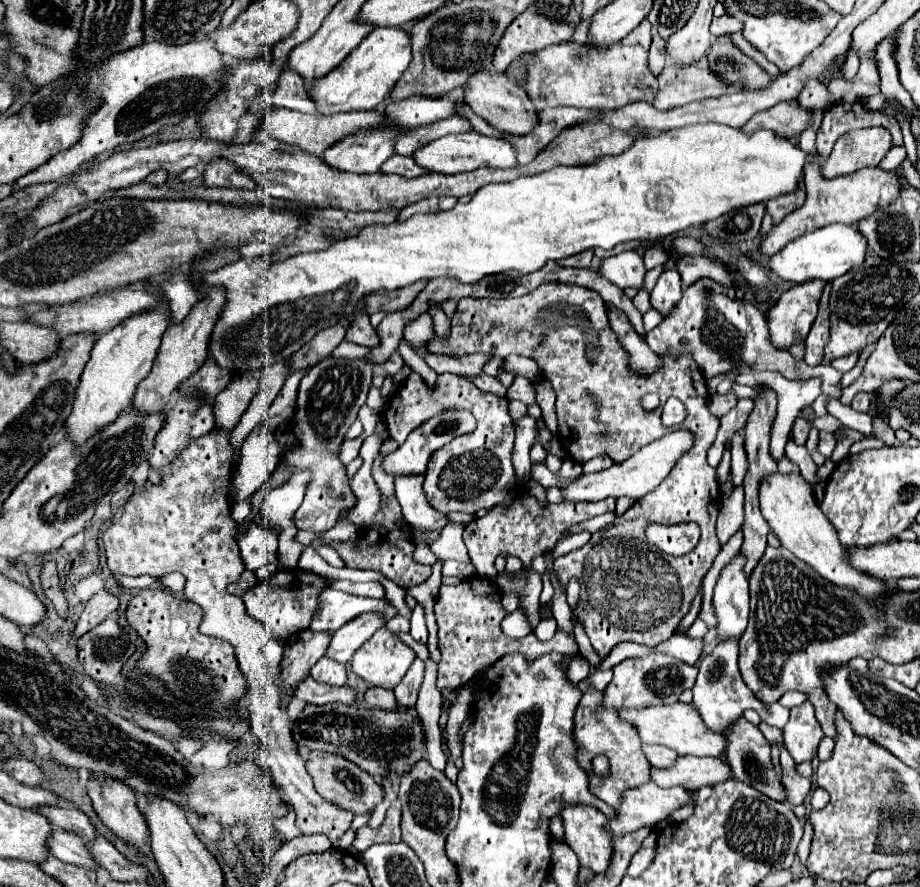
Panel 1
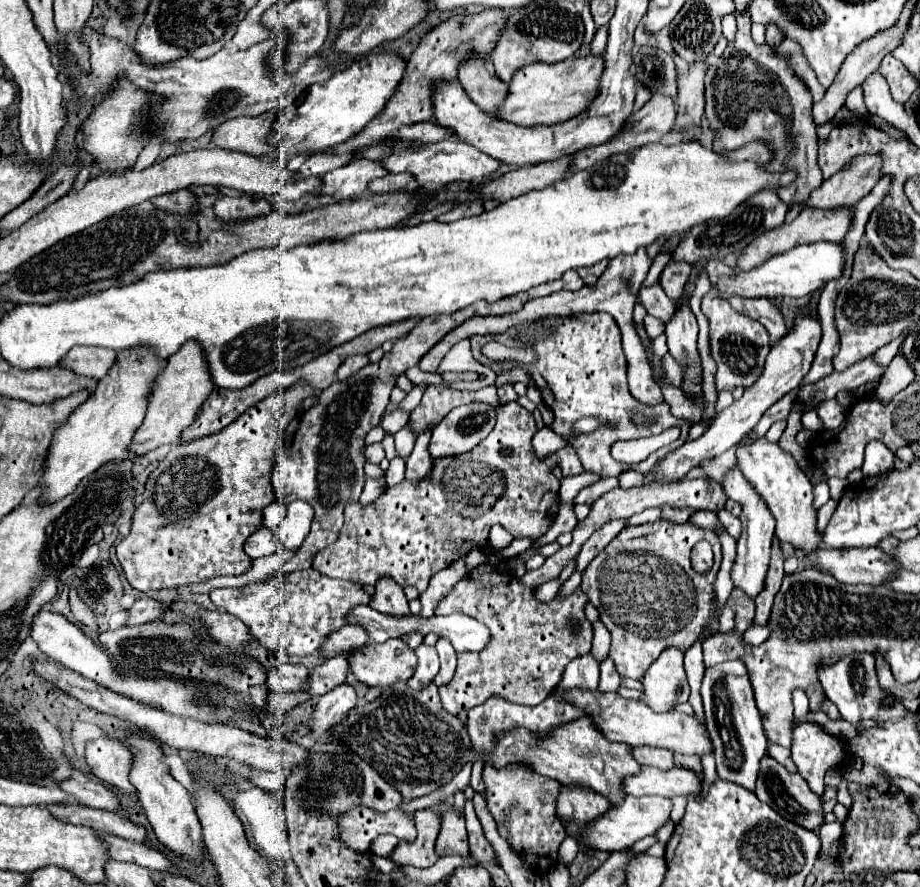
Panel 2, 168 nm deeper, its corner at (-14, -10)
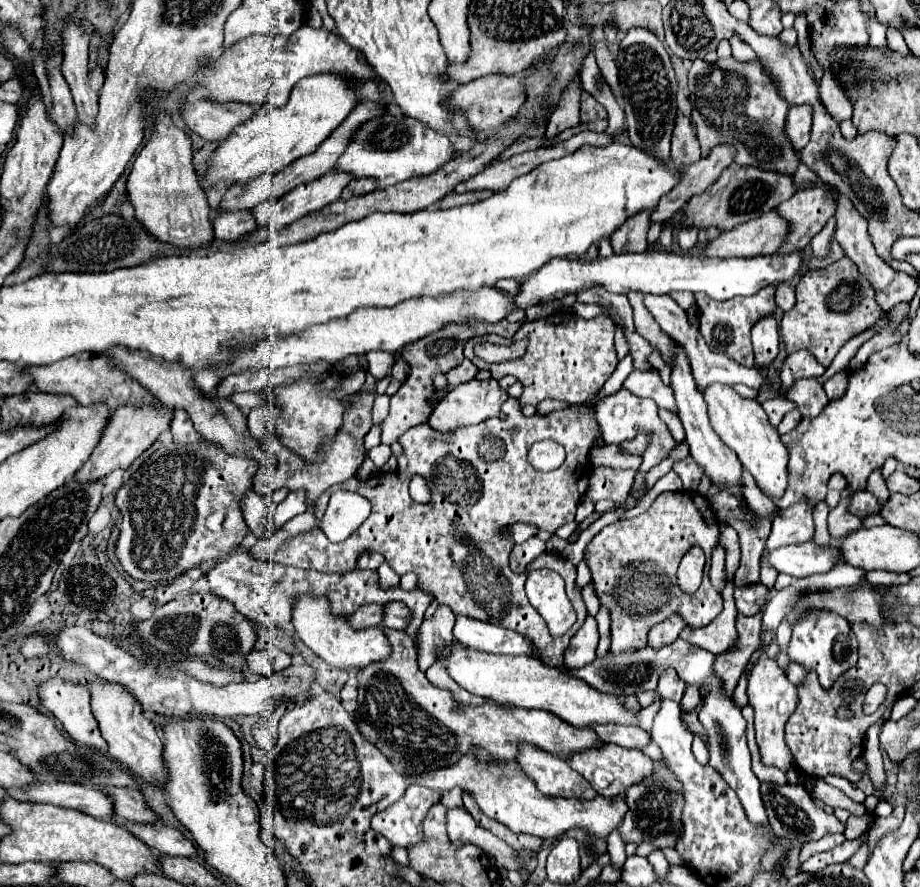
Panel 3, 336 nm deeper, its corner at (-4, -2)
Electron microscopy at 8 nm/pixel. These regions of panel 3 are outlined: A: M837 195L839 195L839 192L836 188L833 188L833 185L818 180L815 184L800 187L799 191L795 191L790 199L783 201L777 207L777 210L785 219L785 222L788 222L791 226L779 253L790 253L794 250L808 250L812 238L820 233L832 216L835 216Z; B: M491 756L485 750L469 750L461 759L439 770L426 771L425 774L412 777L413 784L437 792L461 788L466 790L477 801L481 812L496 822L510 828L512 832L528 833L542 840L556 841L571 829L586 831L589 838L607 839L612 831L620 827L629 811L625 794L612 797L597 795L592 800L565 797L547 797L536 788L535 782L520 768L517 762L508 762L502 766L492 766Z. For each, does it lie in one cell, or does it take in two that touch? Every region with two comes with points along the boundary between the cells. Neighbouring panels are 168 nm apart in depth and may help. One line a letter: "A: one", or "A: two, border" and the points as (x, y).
A: one
B: one

